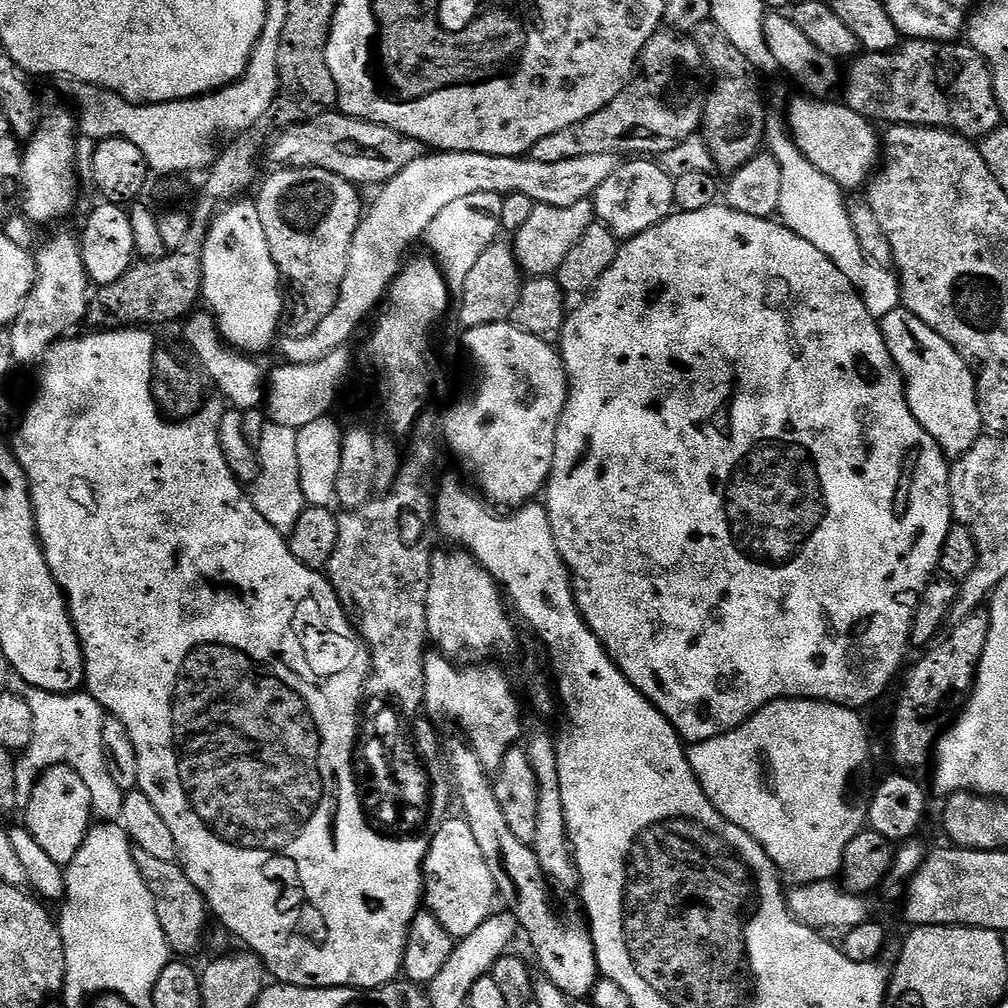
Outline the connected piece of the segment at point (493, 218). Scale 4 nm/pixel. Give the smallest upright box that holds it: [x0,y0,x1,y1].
[426,194,504,286]

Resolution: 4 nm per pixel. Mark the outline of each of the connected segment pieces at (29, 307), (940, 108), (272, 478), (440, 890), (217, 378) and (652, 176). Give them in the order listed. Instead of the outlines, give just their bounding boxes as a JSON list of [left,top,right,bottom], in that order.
[[10,232,90,365],[842,39,1002,142],[251,423,306,534],[423,818,498,942],[182,311,265,409],[591,158,676,242]]

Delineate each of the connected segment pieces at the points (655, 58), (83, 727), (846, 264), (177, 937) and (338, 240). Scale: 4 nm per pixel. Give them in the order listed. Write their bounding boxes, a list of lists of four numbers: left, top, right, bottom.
[[530,30,710,162],[10,678,126,822],[764,88,901,318],[133,847,210,956],[254,167,362,336]]

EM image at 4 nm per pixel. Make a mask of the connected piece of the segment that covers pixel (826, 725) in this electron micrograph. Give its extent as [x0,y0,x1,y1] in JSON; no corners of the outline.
[687,700,868,885]

